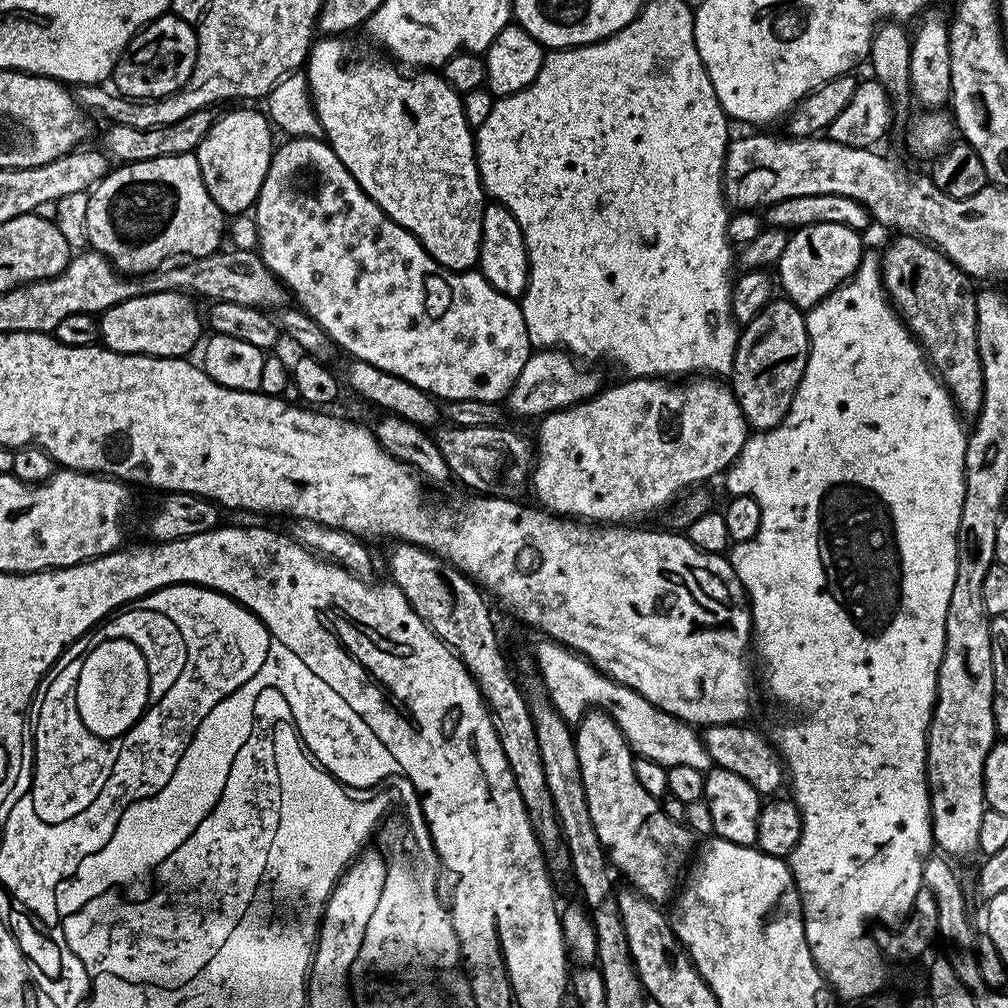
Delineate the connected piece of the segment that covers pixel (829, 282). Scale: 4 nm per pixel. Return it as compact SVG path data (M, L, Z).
M831 224L814 226L793 235L778 263L780 269L779 291L808 313L817 309L837 291L857 278L857 272L869 254L870 246L860 226L855 224Z

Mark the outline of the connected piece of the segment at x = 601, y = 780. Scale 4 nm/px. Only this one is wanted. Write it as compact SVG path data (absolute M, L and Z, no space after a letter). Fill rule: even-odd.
M607 711L585 713L575 725L574 735L578 766L582 766L582 786L586 786L586 806L590 806L590 822L594 822L594 830L598 830L598 842L602 842L607 852L609 864L647 900L671 901L681 883L680 871L688 855L689 860L693 855L693 833L683 823L671 821L663 813L661 801L638 786L632 748Z

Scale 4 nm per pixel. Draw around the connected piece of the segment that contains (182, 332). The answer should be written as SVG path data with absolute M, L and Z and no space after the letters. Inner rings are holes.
M158 291L112 304L101 313L103 347L126 353L187 356L202 332L199 316L192 312L193 297L185 291Z

